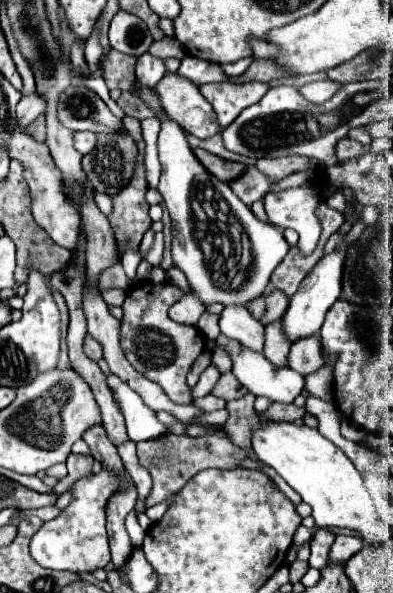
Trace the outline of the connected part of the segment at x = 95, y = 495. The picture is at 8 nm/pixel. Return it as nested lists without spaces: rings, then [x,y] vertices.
[[[102,469],[98,474],[90,474],[76,480],[70,488],[72,502],[56,518],[42,524],[42,528],[34,534],[30,542],[32,558],[44,568],[70,570],[76,574],[104,568],[110,562],[108,536],[106,536],[106,504],[110,496],[130,486],[132,480],[126,470],[118,475]]]

